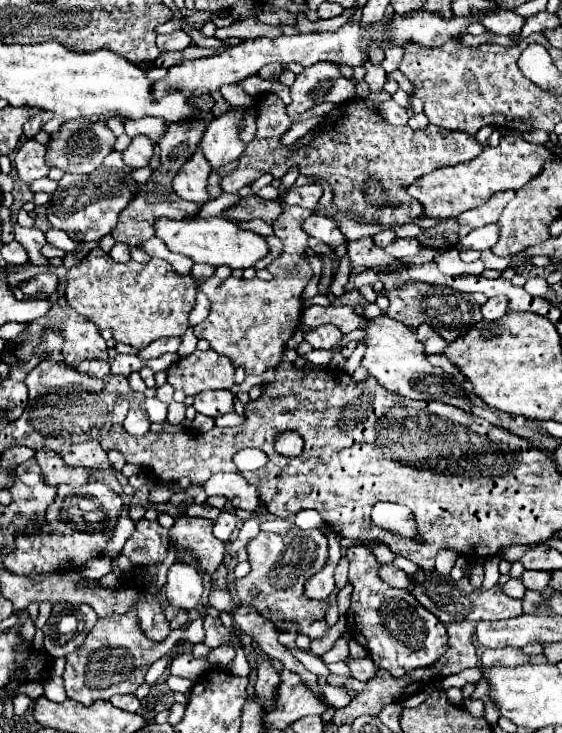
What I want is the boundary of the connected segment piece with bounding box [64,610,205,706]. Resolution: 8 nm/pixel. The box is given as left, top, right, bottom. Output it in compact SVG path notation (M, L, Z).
M128 610L124 614L108 614L96 622L84 644L66 656L66 694L84 706L92 706L96 700L108 702L116 694L134 694L136 688L144 682L148 666L166 656L178 640L197 644L202 643L204 637L203 620L197 619L186 630L173 630L164 642L152 642L150 638L144 638L144 630L140 630L136 622L136 610Z

